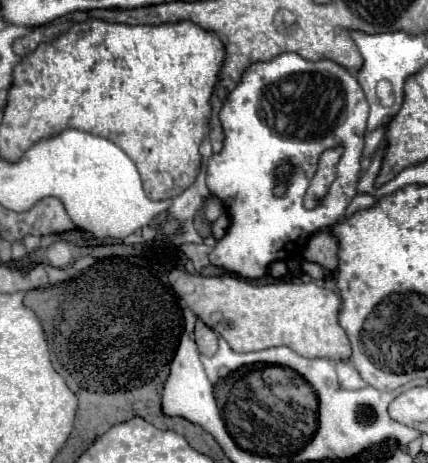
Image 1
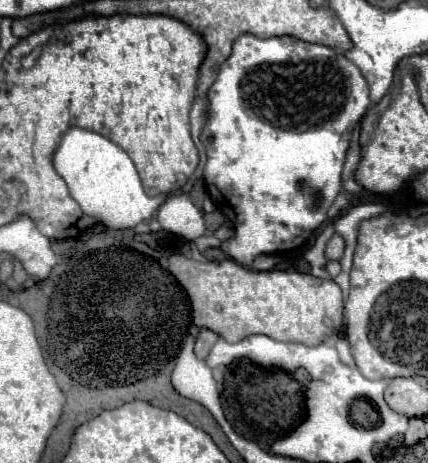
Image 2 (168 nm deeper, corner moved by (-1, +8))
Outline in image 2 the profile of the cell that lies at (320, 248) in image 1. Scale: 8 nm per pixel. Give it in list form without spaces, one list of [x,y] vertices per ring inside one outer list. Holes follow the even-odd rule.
[[[333,234],[331,240],[329,240],[329,244],[327,244],[327,250],[325,250],[327,258],[329,260],[341,260],[343,252],[345,252],[345,240],[339,234]]]

